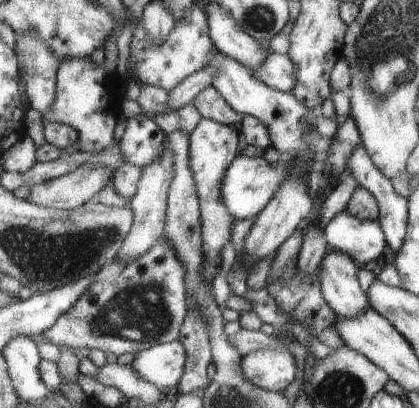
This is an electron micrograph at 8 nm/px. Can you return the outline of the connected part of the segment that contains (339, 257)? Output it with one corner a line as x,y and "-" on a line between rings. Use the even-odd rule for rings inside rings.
329,249
323,267
323,293
338,318
358,318
371,309
367,291
360,287
357,265
348,255

